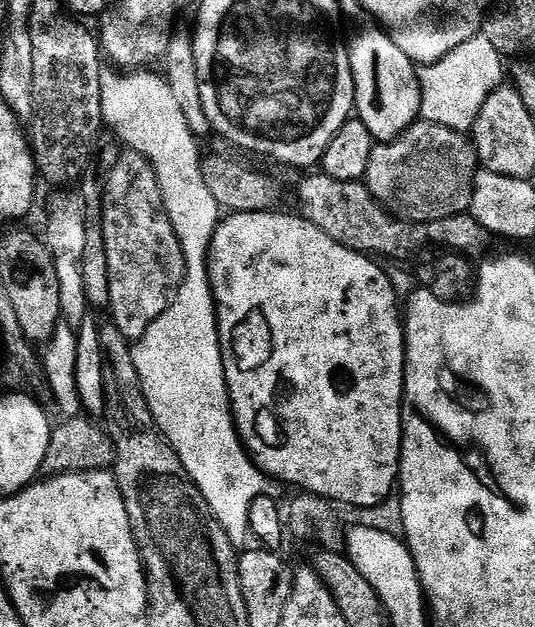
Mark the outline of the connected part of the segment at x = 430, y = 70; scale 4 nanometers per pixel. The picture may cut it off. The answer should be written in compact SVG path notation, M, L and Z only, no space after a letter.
M482 33L467 39L458 49L446 53L437 63L427 64L422 71L420 115L465 133L473 130L482 105L505 82L505 56Z

